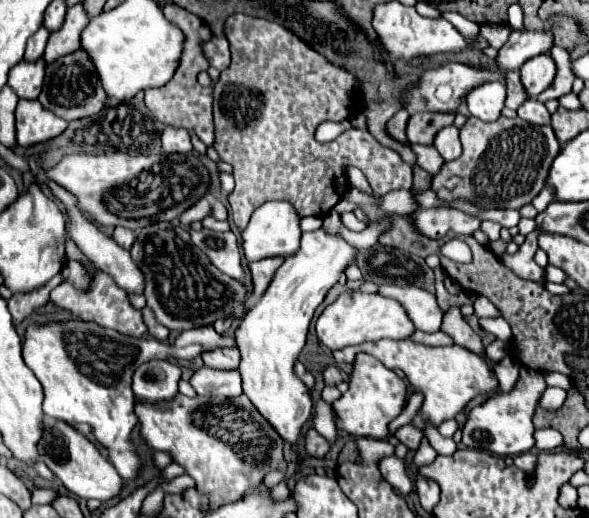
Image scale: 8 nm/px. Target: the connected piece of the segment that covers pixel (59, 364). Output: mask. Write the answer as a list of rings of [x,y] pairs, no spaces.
[[[67,319],[49,321],[45,325],[28,324],[21,345],[25,365],[43,385],[43,413],[67,423],[89,423],[97,441],[109,449],[111,461],[119,475],[125,479],[135,479],[141,461],[129,439],[133,427],[137,425],[131,391],[133,371],[151,359],[165,359],[165,349],[167,357],[195,359],[203,351],[215,347],[234,347],[236,342],[234,338],[219,335],[213,325],[203,325],[199,329],[183,331],[173,345],[165,347],[165,343],[157,339],[135,339],[111,329],[101,329],[101,325],[91,321]]]

